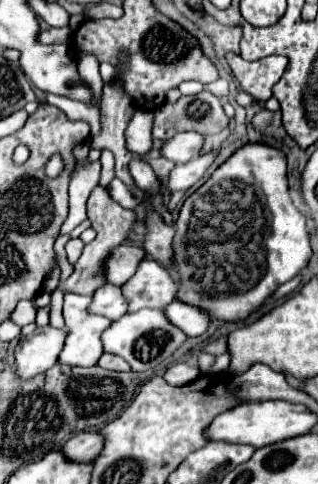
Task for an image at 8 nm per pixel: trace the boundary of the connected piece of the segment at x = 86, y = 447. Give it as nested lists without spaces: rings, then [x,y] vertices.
[[[86,431],[86,433],[78,433],[74,435],[66,445],[64,445],[64,453],[66,457],[70,457],[70,461],[90,461],[96,455],[100,455],[104,447],[104,437],[100,431]]]

